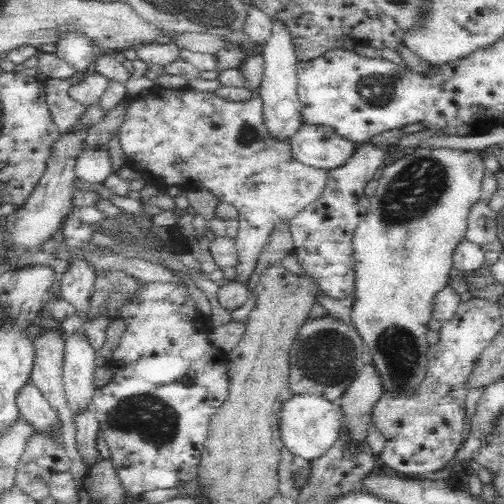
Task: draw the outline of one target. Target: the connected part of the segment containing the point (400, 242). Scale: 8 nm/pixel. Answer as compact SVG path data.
M420 146L412 149L410 154L396 161L392 161L392 164L382 166L382 175L378 178L379 183L376 192L369 197L369 207L366 216L358 223L353 235L353 260L356 270L356 290L353 294L356 296L356 302L354 302L351 311L351 320L371 352L370 359L376 365L376 369L378 369L378 373L382 377L382 383L384 383L383 392L391 392L391 394L412 394L426 377L427 331L429 330L428 322L432 320L432 302L436 292L447 286L447 281L450 278L449 271L453 267L454 250L466 235L468 210L470 210L470 206L476 200L480 199L480 188L485 169L482 157L476 151Z

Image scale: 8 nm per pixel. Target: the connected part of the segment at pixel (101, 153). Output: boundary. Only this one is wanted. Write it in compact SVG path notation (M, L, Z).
M107 144L101 149L82 151L74 162L74 178L84 185L103 184L112 172Z

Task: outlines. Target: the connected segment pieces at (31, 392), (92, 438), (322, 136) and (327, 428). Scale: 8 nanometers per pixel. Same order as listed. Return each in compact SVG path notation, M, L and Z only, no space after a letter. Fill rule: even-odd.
M30 380L20 388L16 396L16 406L19 414L35 428L36 433L45 433L50 424L59 420L56 411Z
M88 407L83 413L80 413L75 420L77 451L83 462L89 468L95 467L101 460L97 442L100 440L100 425L96 419L94 407Z
M301 123L298 132L288 141L294 160L309 167L330 170L343 165L353 155L353 142L324 125Z
M292 395L290 400L283 402L279 425L283 444L290 452L306 460L314 460L326 454L340 438L345 426L345 412L338 404L318 396Z

